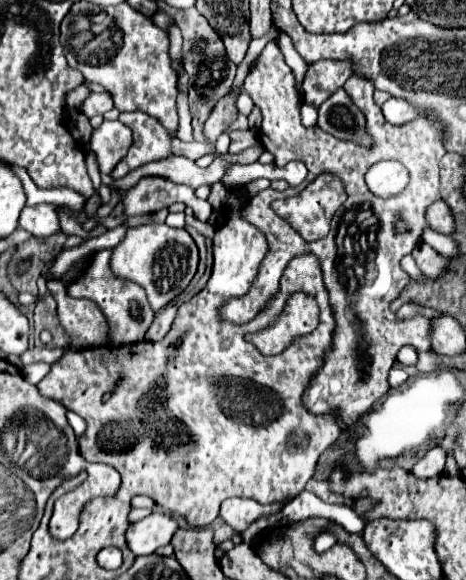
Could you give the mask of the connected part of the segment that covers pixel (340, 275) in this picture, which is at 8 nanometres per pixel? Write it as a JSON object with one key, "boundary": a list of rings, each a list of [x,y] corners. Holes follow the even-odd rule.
{"boundary":[[[268,42],[260,52],[254,68],[244,80],[244,92],[250,94],[254,104],[262,112],[259,137],[263,147],[275,158],[277,166],[286,165],[289,160],[302,160],[308,168],[306,182],[284,192],[262,190],[252,198],[242,202],[240,216],[256,226],[268,242],[268,252],[258,266],[258,274],[244,296],[230,298],[220,308],[220,318],[224,322],[243,324],[253,320],[266,306],[270,296],[278,290],[278,280],[288,262],[296,256],[314,254],[320,260],[324,286],[330,296],[330,308],[334,312],[336,328],[332,332],[332,348],[324,356],[324,364],[312,376],[308,388],[304,390],[302,402],[310,414],[338,414],[336,422],[340,430],[348,430],[356,420],[366,414],[372,404],[384,398],[390,390],[388,372],[396,360],[402,346],[414,346],[418,352],[432,350],[428,338],[428,318],[416,316],[414,320],[398,320],[390,310],[390,302],[400,294],[408,282],[408,274],[400,268],[400,260],[412,252],[420,242],[422,228],[426,226],[426,208],[440,198],[438,194],[438,160],[446,152],[442,148],[442,128],[438,122],[416,118],[402,126],[386,122],[380,106],[372,100],[374,86],[364,78],[349,78],[343,88],[354,104],[366,116],[366,132],[374,138],[372,146],[360,146],[352,140],[338,140],[318,126],[304,128],[300,124],[300,98],[294,90],[294,74],[284,62],[284,56],[276,42]],[[380,160],[396,160],[408,168],[410,182],[404,192],[392,198],[380,198],[370,192],[364,182],[368,168]],[[320,174],[334,174],[342,180],[348,194],[346,202],[338,208],[332,230],[326,238],[318,242],[304,242],[304,238],[294,232],[294,228],[280,220],[270,208],[272,200],[290,198],[300,194],[310,182]],[[396,218],[406,220],[406,232],[396,232]]]}

